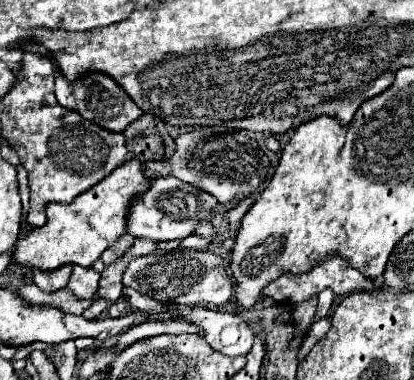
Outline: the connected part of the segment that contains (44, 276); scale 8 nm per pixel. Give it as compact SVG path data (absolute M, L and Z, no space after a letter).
M63 266L61 270L55 270L55 272L41 272L41 270L35 270L35 284L45 290L45 292L55 292L55 290L61 290L67 286L67 278L71 276L71 266Z

